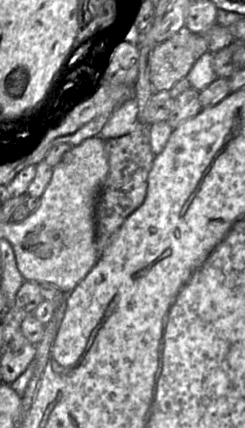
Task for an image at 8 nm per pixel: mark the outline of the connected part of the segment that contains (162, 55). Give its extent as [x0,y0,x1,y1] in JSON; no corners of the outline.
[148,28,208,91]

